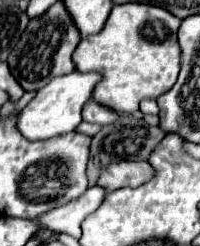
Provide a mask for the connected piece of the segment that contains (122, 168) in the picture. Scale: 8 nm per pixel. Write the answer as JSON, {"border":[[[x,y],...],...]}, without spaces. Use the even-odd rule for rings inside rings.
{"border":[[[123,161],[103,167],[97,185],[107,193],[121,187],[137,187],[153,177],[153,167],[147,161]]]}

